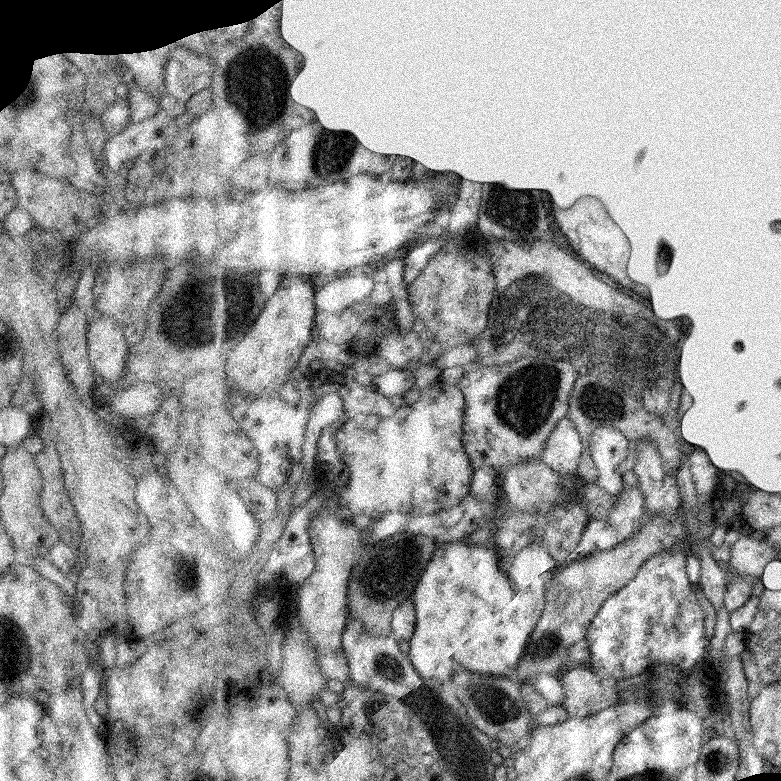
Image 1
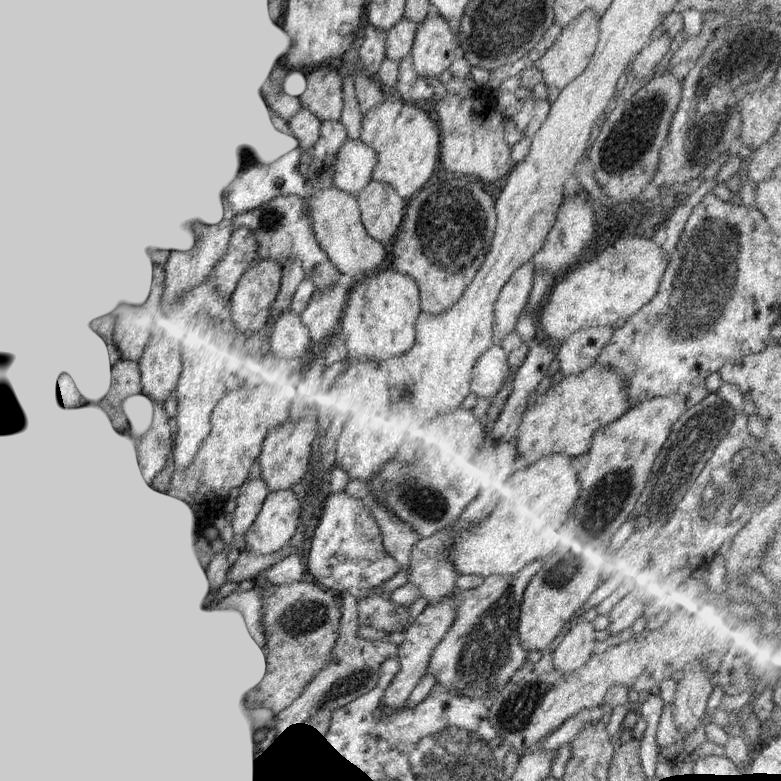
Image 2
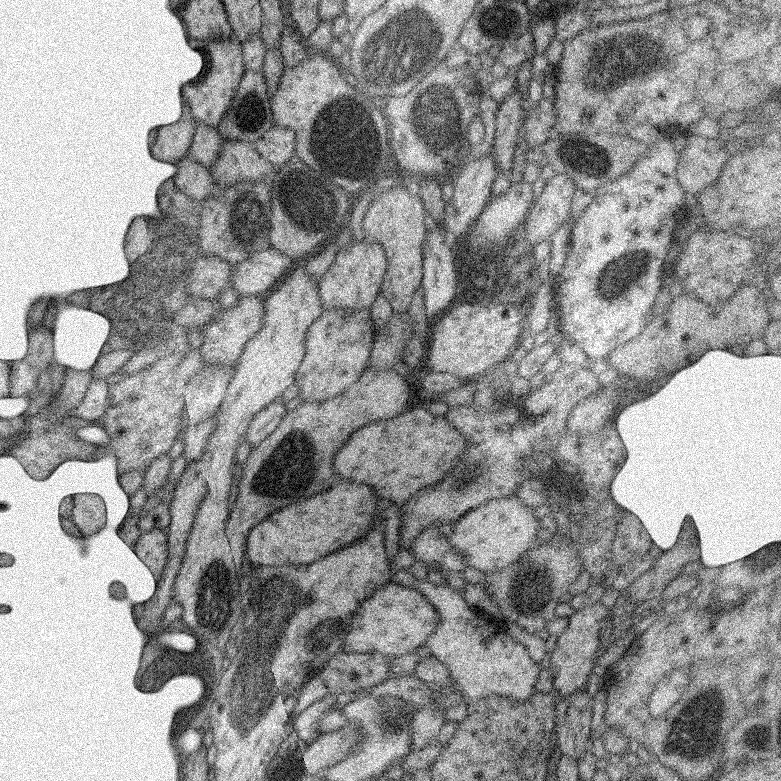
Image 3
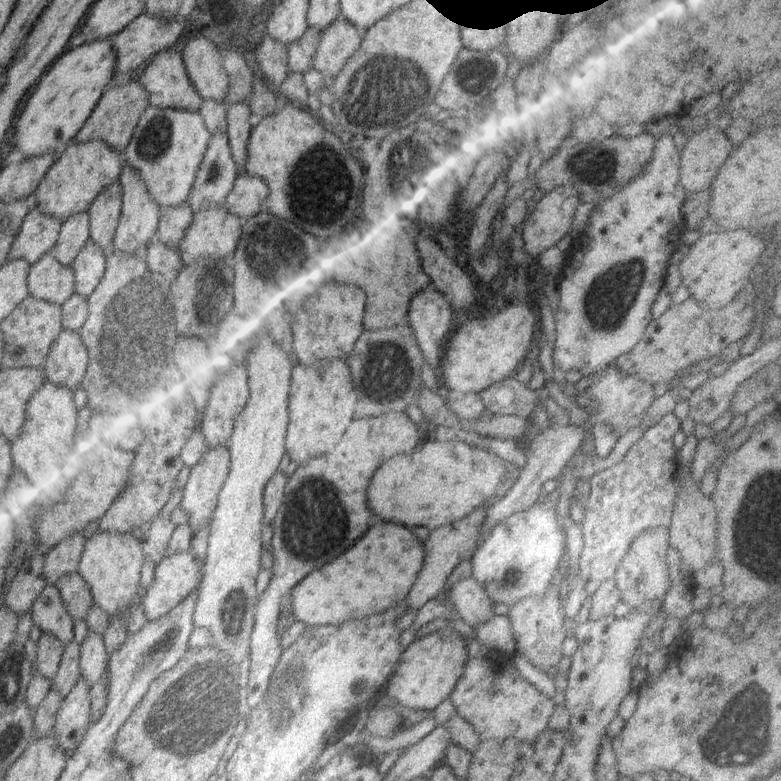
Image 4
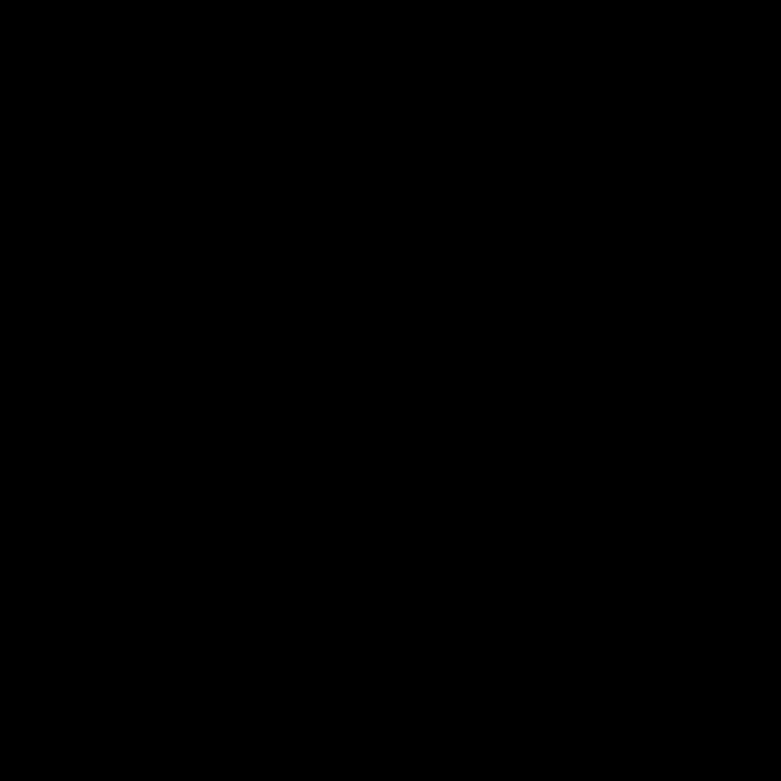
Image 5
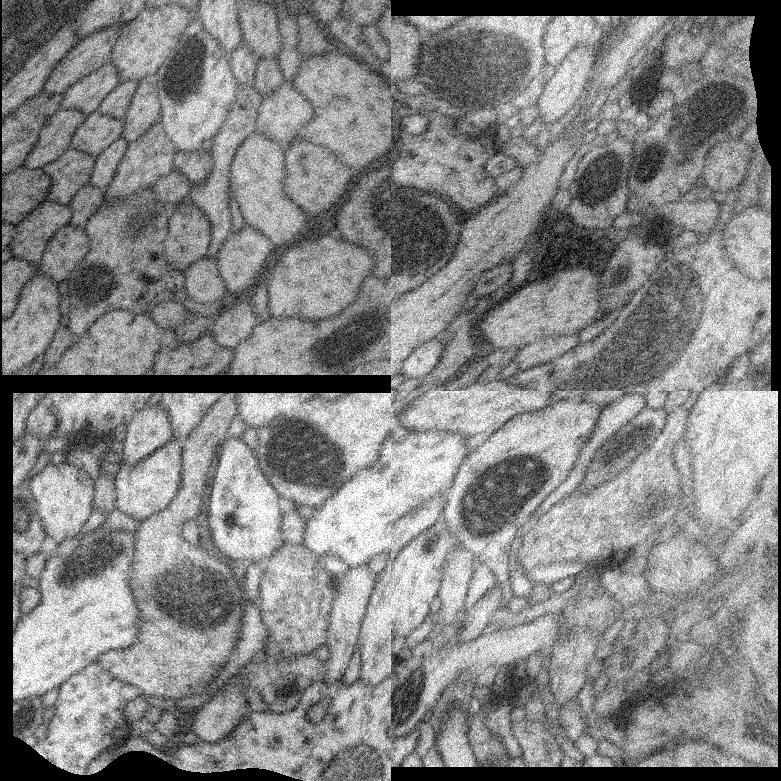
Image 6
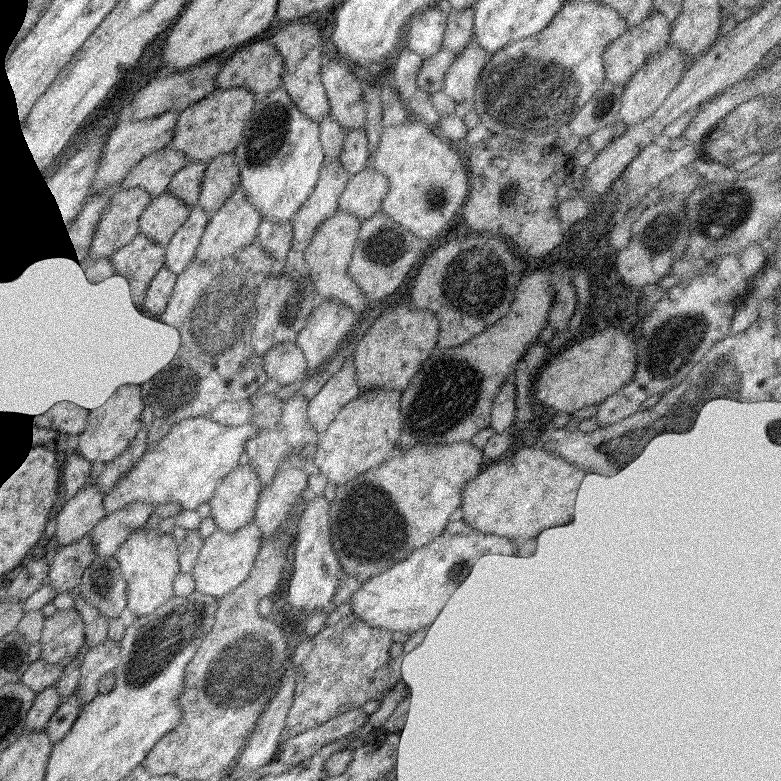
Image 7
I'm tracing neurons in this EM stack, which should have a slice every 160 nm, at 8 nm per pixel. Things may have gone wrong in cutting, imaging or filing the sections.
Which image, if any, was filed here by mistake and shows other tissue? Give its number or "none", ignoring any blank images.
1

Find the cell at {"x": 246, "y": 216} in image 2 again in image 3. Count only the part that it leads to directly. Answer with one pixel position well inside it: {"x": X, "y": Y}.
{"x": 206, "y": 146}

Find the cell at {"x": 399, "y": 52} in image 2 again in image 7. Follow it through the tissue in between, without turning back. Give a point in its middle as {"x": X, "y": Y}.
{"x": 431, "y": 75}

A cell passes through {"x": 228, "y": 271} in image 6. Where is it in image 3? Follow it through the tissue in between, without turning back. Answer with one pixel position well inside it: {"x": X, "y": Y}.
{"x": 267, "y": 267}

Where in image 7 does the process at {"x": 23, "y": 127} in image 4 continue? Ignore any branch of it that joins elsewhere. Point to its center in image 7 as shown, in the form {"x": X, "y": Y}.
{"x": 239, "y": 8}

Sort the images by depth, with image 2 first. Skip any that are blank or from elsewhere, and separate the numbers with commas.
2, 6, 7, 4, 3

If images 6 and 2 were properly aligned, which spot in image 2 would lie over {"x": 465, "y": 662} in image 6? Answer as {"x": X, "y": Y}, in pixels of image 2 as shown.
{"x": 588, "y": 677}

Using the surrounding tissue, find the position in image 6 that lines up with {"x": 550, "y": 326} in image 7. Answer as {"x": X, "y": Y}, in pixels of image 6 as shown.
{"x": 487, "y": 272}

